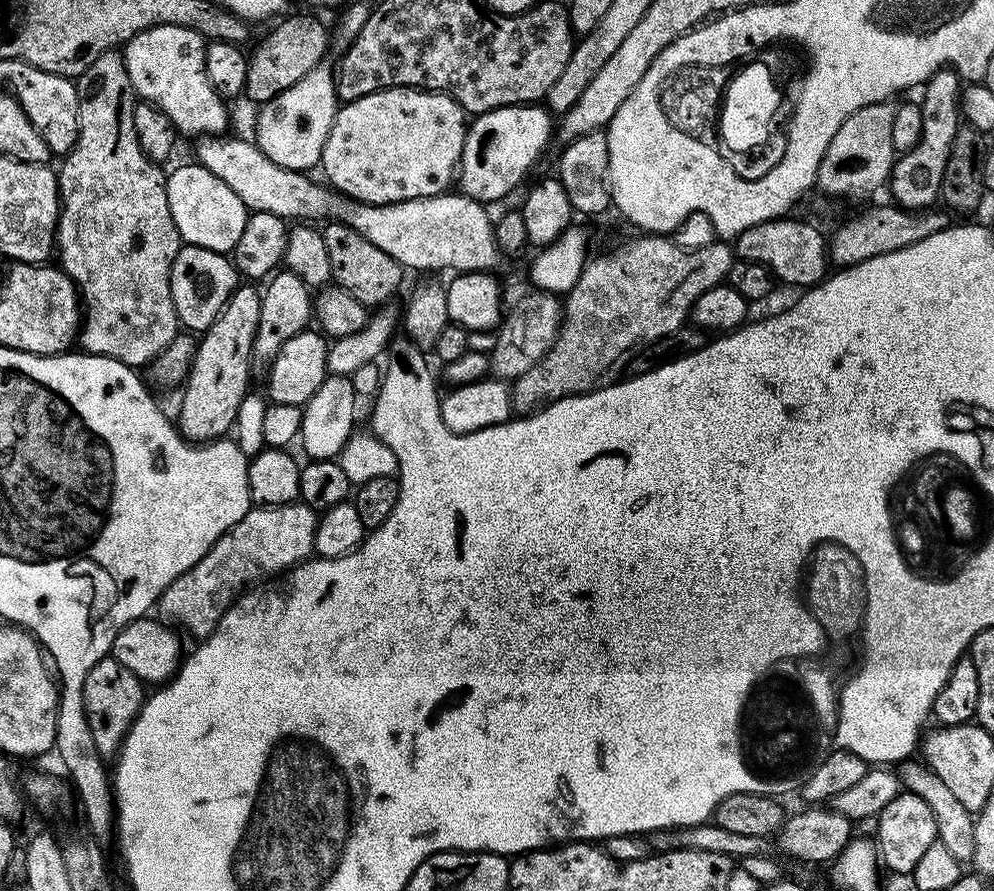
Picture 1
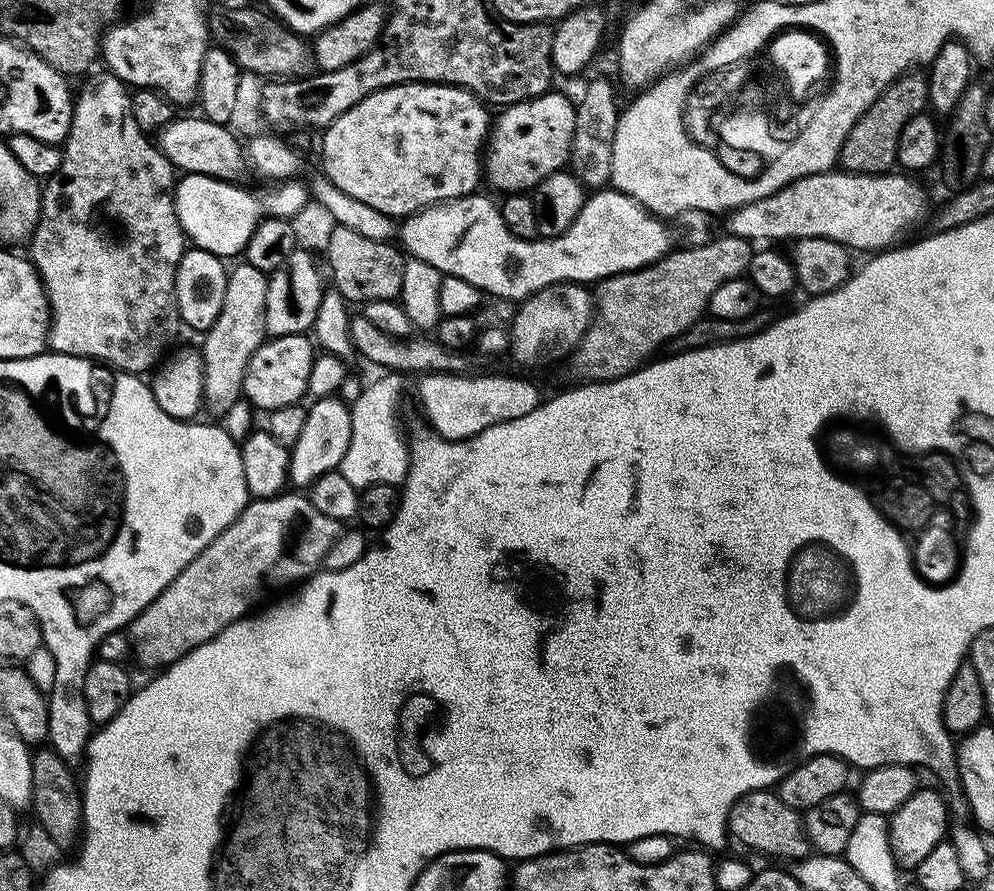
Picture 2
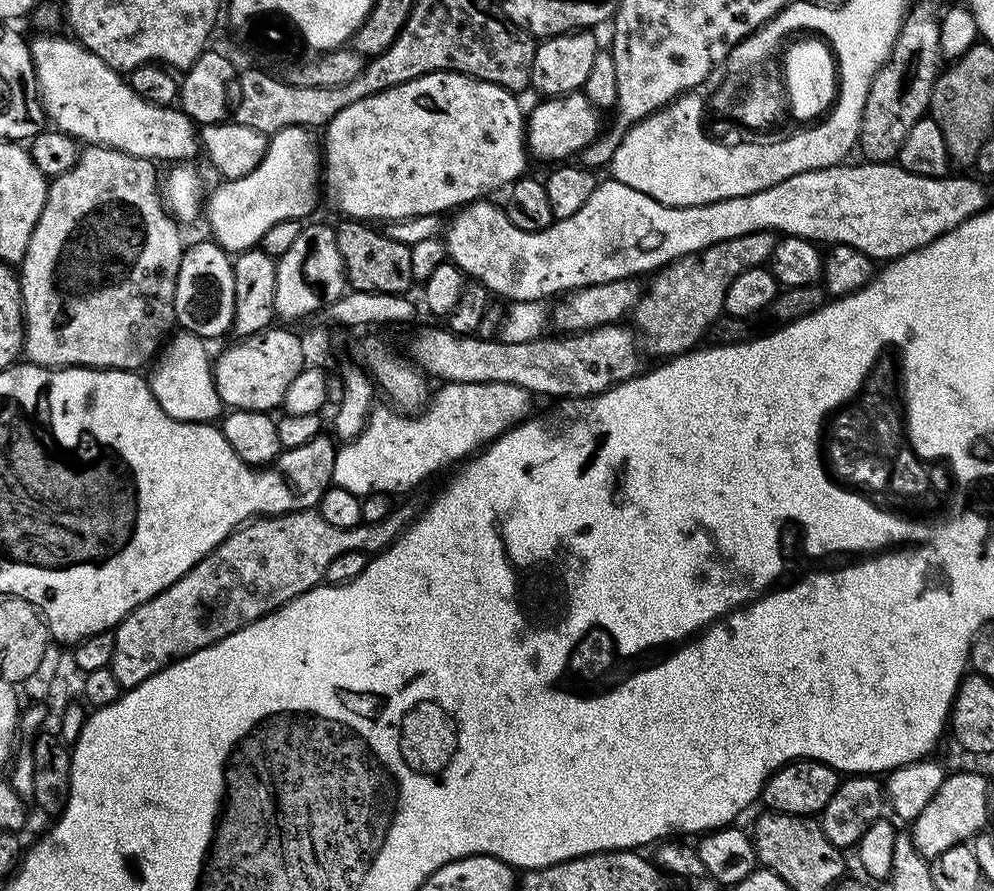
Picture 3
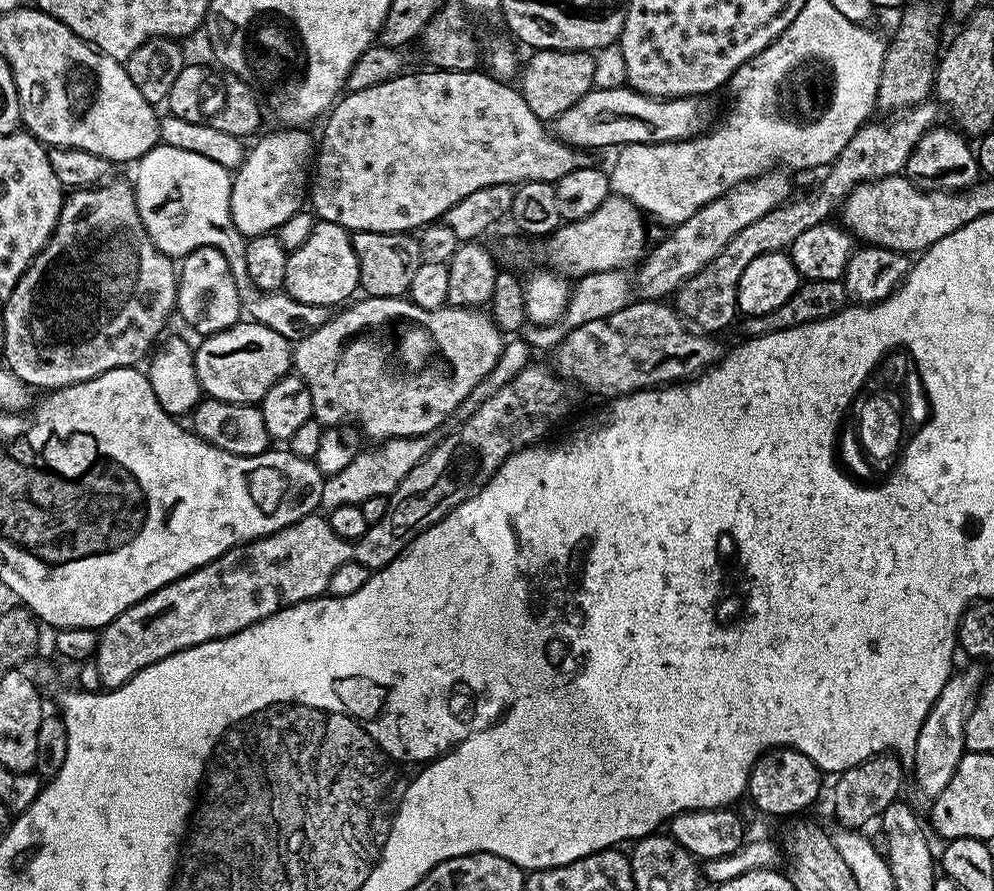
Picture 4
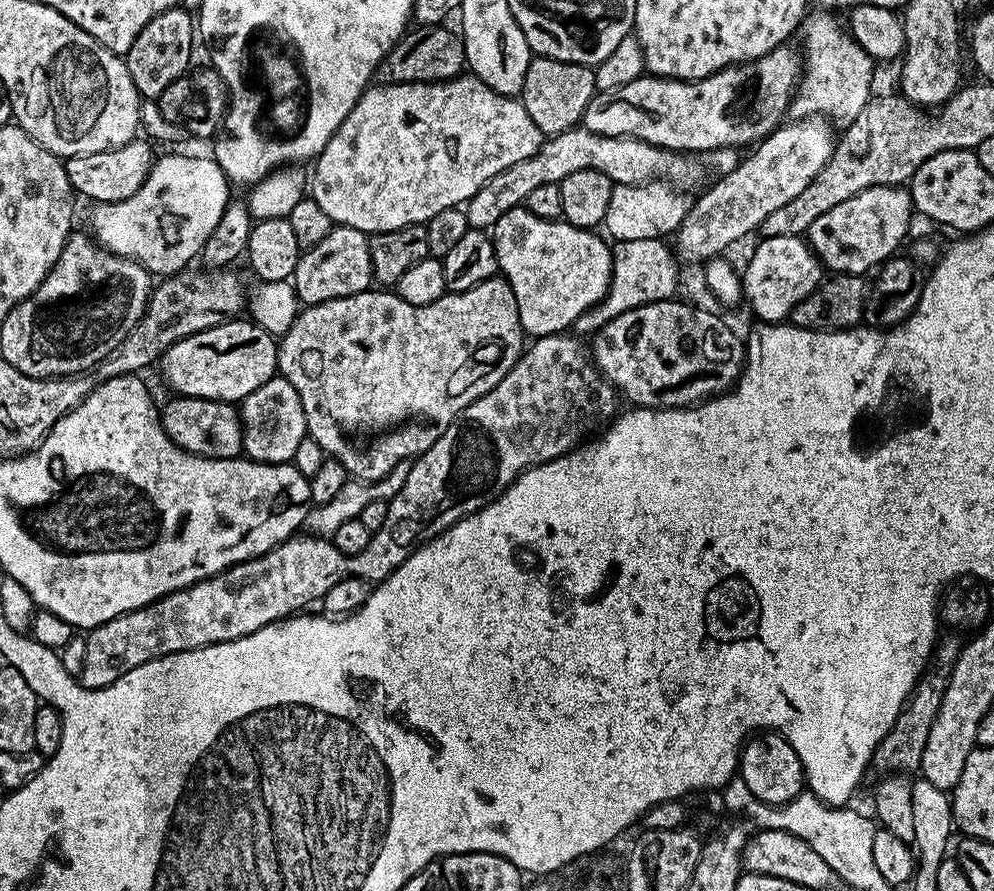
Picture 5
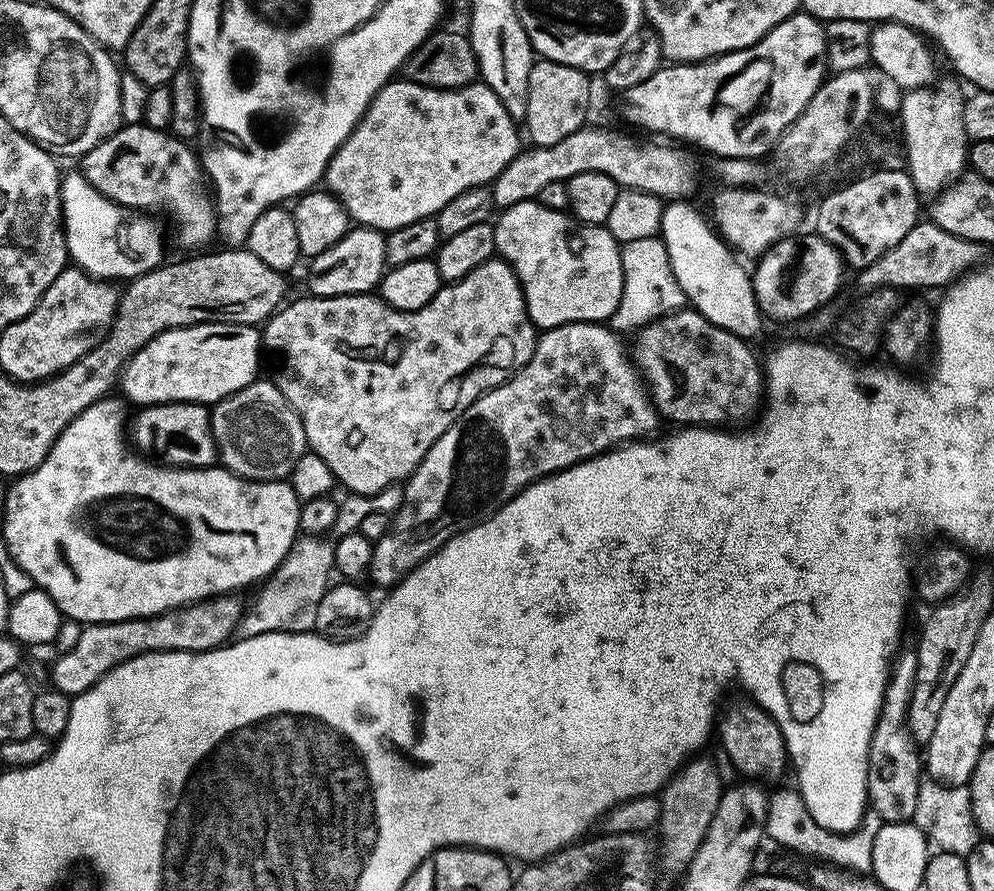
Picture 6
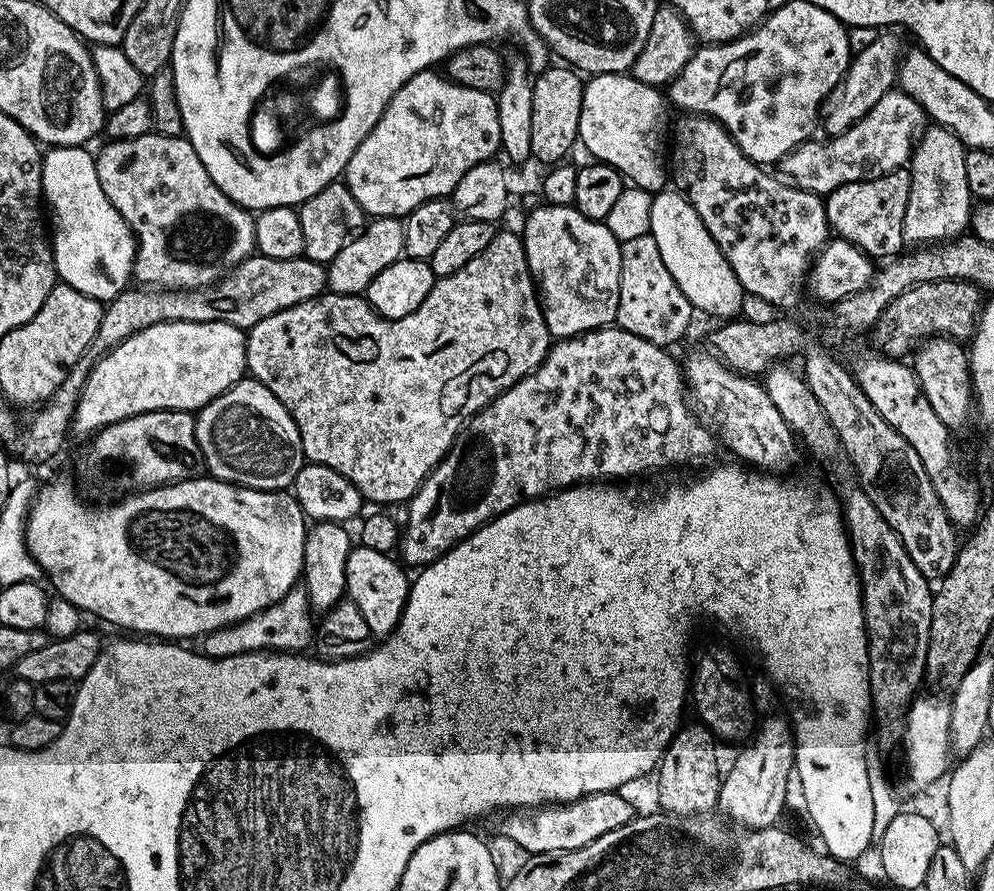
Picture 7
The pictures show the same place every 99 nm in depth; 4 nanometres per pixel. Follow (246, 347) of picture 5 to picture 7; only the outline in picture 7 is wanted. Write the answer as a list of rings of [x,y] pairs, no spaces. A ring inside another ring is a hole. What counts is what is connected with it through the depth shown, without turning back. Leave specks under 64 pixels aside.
[[[179,320],[146,326],[146,330],[126,338],[93,363],[84,389],[80,392],[80,401],[76,403],[76,412],[72,415],[71,431],[88,438],[108,424],[122,422],[143,412],[174,410],[195,413],[228,388],[233,388],[239,380],[245,379],[247,366],[245,329],[233,324],[221,320],[214,322]]]

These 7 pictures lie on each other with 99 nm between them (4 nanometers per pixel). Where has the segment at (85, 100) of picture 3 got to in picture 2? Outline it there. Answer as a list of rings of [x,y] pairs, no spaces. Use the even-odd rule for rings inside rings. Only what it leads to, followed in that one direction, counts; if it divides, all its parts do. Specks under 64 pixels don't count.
[[[188,116],[185,120],[173,118],[165,128],[159,129],[160,151],[172,163],[173,168],[181,173],[193,172],[213,176],[215,180],[239,181],[239,176],[243,174],[244,168],[246,169],[246,152],[242,144],[236,141],[235,134],[231,132],[233,129],[196,116]]]

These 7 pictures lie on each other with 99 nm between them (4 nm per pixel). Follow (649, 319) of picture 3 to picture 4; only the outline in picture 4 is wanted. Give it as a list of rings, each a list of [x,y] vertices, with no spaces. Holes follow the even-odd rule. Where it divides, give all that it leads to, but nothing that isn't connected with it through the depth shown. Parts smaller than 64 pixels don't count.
[[[932,102],[915,104],[912,108],[906,108],[903,112],[895,113],[891,117],[889,124],[875,124],[869,122],[863,124],[854,134],[854,138],[850,138],[850,142],[846,142],[846,150],[842,150],[842,154],[838,154],[838,158],[833,164],[828,165],[824,176],[817,186],[816,192],[812,192],[809,196],[804,196],[801,200],[795,198],[789,199],[783,206],[775,208],[767,212],[762,218],[758,218],[758,222],[750,222],[750,226],[746,226],[746,230],[738,230],[738,234],[734,234],[734,238],[730,238],[730,242],[726,242],[726,246],[717,254],[708,265],[702,270],[698,270],[698,274],[694,274],[674,293],[674,307],[681,317],[693,329],[699,330],[704,334],[720,334],[723,328],[728,328],[738,316],[736,303],[738,302],[738,278],[742,278],[746,266],[750,266],[750,262],[754,262],[754,258],[758,258],[767,252],[782,252],[791,249],[794,238],[798,238],[798,234],[803,234],[805,230],[810,230],[810,226],[818,226],[825,223],[829,219],[828,216],[837,211],[838,205],[846,199],[860,184],[868,184],[872,180],[881,180],[887,176],[901,175],[906,166],[906,162],[910,158],[910,150],[914,150],[914,146],[918,142],[918,138],[922,138],[922,134],[926,134],[931,128],[937,127],[936,120],[937,105]]]

